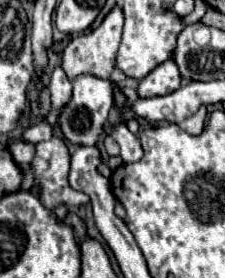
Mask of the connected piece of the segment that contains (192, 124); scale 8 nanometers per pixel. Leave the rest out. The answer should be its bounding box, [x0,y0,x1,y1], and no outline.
[181,107,207,135]

